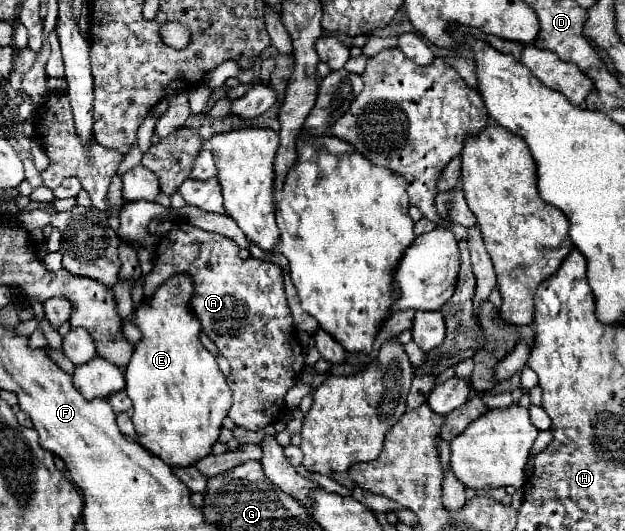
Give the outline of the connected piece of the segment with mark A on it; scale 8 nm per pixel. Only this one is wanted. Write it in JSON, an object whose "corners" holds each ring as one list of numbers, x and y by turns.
{"corners":[[185,221,173,223,173,229,157,241,155,253,155,267,143,281,145,299,173,275,191,275,193,297,189,307,201,321,201,331,231,365,227,383,233,391,233,407,229,417,237,427,249,431,275,423,285,411,287,391,305,367,305,353,297,343,297,331,283,291,281,267,253,257,241,259,239,247,231,239,207,233]]}

